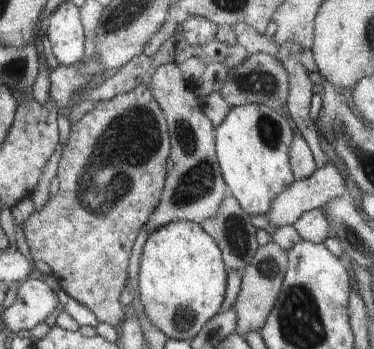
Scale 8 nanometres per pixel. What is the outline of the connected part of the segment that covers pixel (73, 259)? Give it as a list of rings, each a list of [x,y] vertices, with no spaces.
[[[138,85],[136,89],[132,89],[128,93],[117,95],[114,99],[102,100],[96,103],[94,109],[88,113],[86,112],[80,120],[70,126],[70,137],[68,137],[68,143],[64,145],[57,170],[59,183],[58,193],[50,196],[40,211],[35,211],[24,221],[23,232],[25,233],[25,241],[27,242],[33,260],[43,261],[52,269],[51,273],[58,280],[62,290],[70,295],[72,299],[75,299],[78,303],[90,309],[100,323],[108,323],[114,329],[119,330],[120,325],[127,318],[130,309],[120,302],[120,293],[122,293],[122,290],[128,282],[128,257],[130,257],[132,246],[134,245],[134,241],[136,241],[136,236],[140,228],[147,223],[150,215],[158,207],[158,202],[160,201],[160,196],[162,195],[162,191],[164,191],[164,184],[166,183],[167,171],[165,165],[171,149],[167,121],[164,117],[164,112],[158,107],[158,103],[154,101],[148,85]]]

